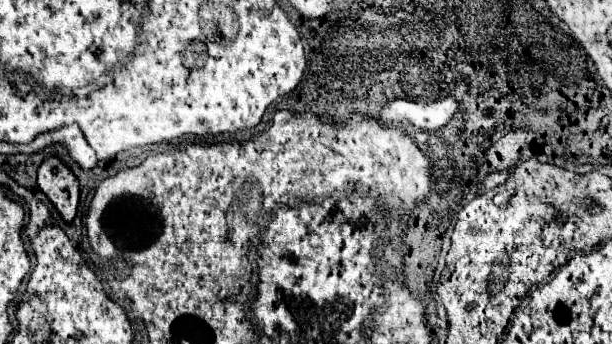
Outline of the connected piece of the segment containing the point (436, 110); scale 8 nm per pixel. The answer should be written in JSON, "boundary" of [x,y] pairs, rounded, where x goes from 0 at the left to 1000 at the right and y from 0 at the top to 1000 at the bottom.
{"boundary":[[[642,285],[626,308],[619,349],[629,360],[672,355],[678,372],[701,384],[727,366],[750,320],[753,320],[753,302],[743,285],[724,285],[708,302]]]}

